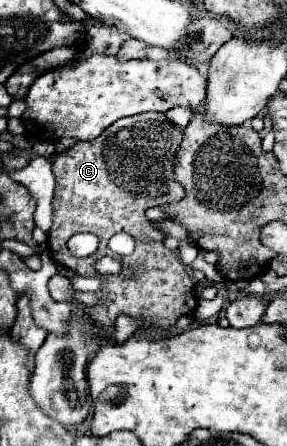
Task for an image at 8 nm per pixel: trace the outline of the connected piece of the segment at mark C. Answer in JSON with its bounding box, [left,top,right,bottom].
[47,113,197,329]

